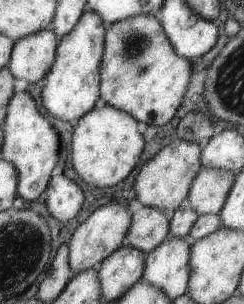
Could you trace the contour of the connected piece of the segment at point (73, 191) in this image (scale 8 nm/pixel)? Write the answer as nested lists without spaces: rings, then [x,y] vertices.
[[[61,164],[53,167],[44,191],[45,206],[49,214],[59,222],[73,218],[83,204],[83,192],[63,174]]]

